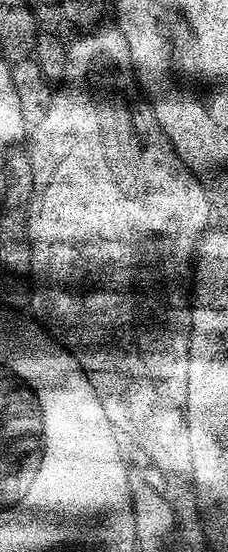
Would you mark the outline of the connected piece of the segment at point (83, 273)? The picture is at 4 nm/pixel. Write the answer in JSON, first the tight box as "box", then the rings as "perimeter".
{"box":[26,25,212,477],"perimeter":[[[116,25],[102,26],[95,26],[79,34],[82,36],[74,44],[69,44],[69,63],[65,82],[54,91],[52,101],[48,105],[48,113],[44,113],[44,117],[33,124],[34,132],[30,135],[28,150],[32,161],[34,196],[30,202],[26,228],[32,249],[30,271],[38,278],[39,287],[39,291],[33,292],[32,299],[35,304],[38,302],[38,311],[48,322],[62,327],[58,331],[57,338],[62,346],[76,357],[88,381],[92,381],[92,389],[96,389],[96,397],[100,397],[100,406],[104,409],[115,432],[123,436],[126,434],[128,438],[135,439],[140,446],[146,447],[144,455],[158,465],[168,477],[185,476],[189,472],[192,457],[192,449],[188,449],[188,421],[186,420],[192,306],[188,298],[188,288],[192,283],[192,268],[198,242],[211,226],[212,208],[204,185],[200,185],[200,181],[191,173],[188,165],[180,161],[180,157],[174,152],[172,141],[168,141],[164,129],[160,129],[160,121],[156,121],[156,113],[150,107],[150,100],[138,85],[132,53],[124,33],[120,33]]]}

